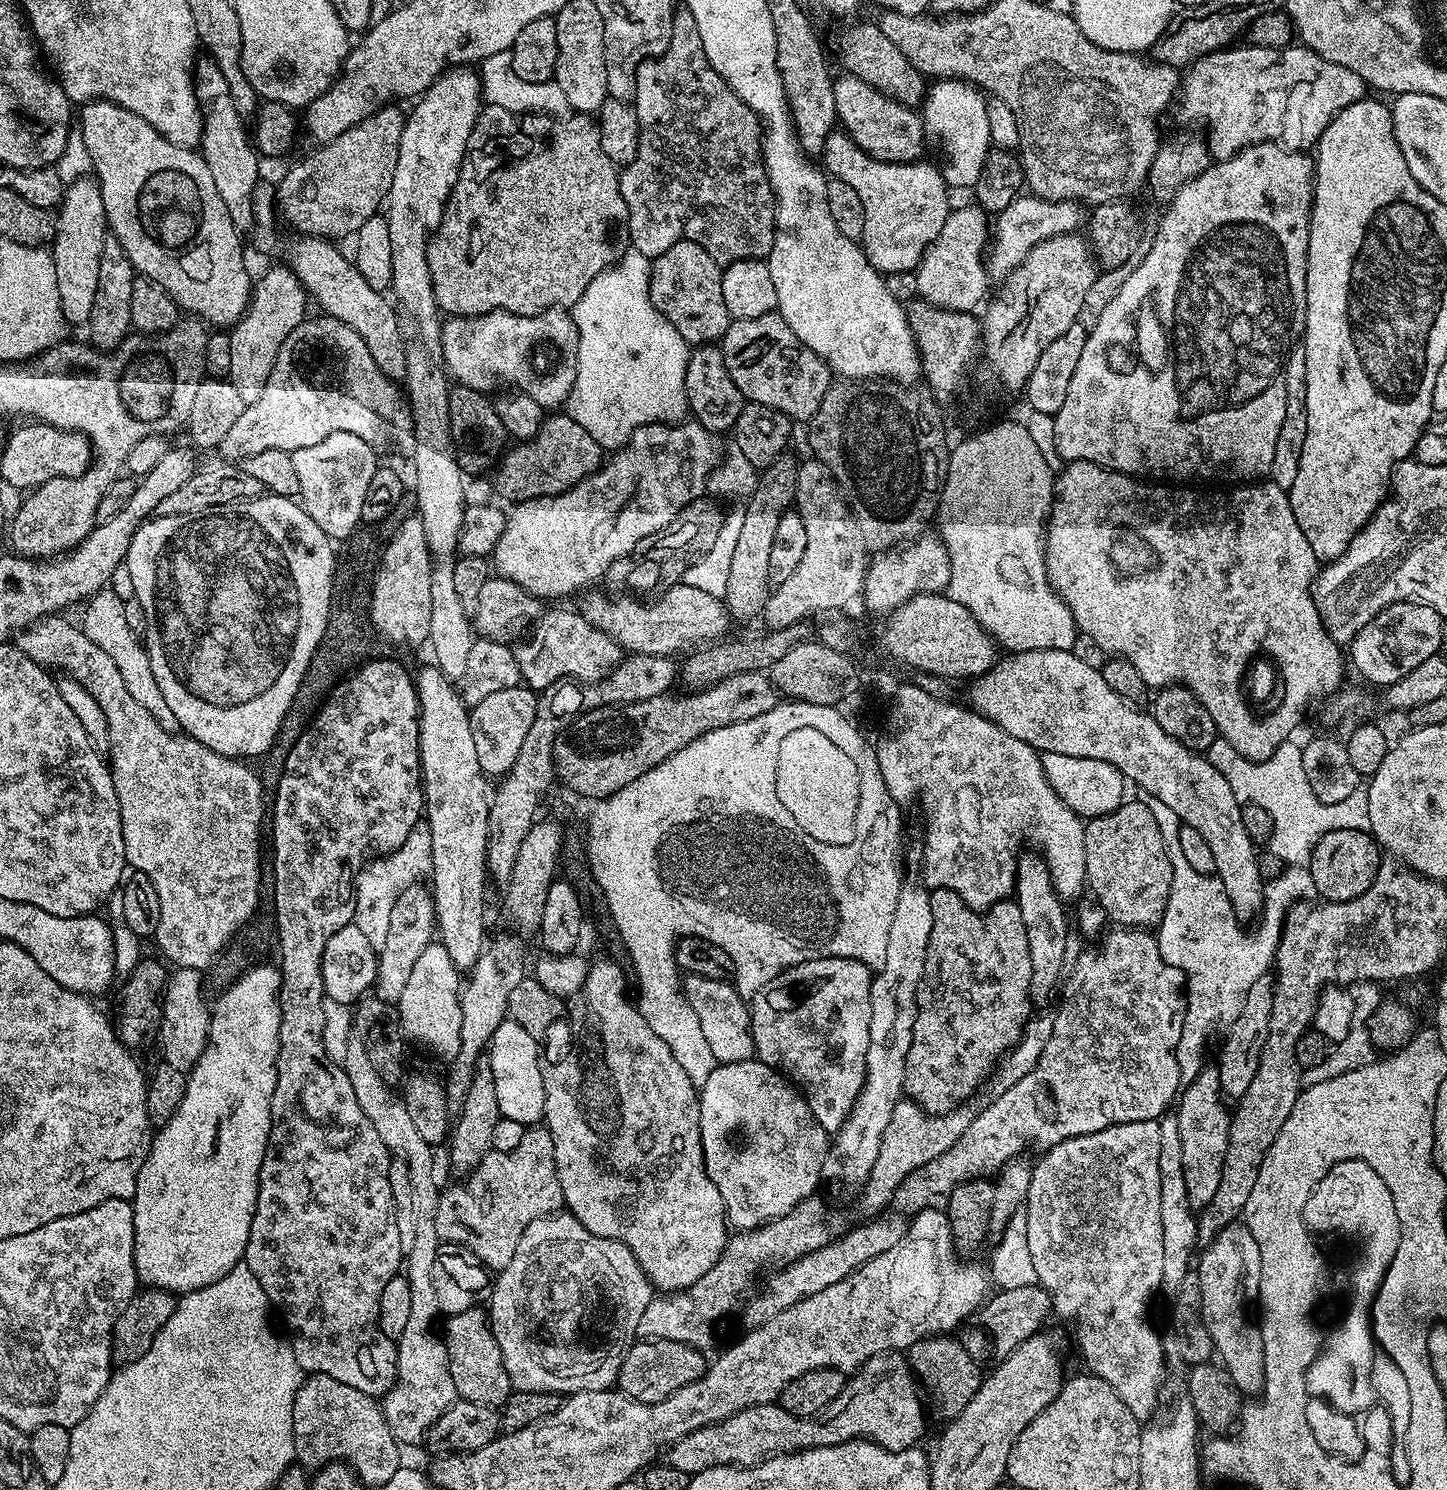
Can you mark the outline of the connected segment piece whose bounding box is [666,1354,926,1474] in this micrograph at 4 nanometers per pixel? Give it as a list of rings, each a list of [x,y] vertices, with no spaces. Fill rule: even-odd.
[[[900,1354],[872,1356],[855,1374],[845,1379],[844,1389],[838,1394],[838,1398],[834,1398],[834,1402],[828,1405],[823,1418],[795,1416],[787,1412],[778,1402],[750,1406],[730,1418],[719,1420],[717,1424],[707,1424],[705,1428],[686,1434],[667,1449],[666,1460],[678,1470],[695,1474],[702,1470],[710,1470],[714,1466],[727,1464],[751,1466],[781,1452],[801,1452],[807,1448],[834,1446],[847,1440],[873,1440],[875,1444],[880,1444],[891,1452],[901,1452],[904,1448],[911,1448],[921,1443],[924,1412],[926,1416],[926,1404],[922,1399],[918,1381],[908,1367],[907,1359]]]

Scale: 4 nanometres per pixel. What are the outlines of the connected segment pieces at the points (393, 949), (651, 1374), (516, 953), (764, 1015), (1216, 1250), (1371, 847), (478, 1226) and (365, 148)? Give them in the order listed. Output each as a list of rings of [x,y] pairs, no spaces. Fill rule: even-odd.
[[[413,886],[402,890],[396,896],[390,910],[390,926],[386,930],[386,942],[378,949],[376,958],[376,983],[374,994],[387,1004],[399,1005],[402,990],[406,990],[406,981],[414,970],[422,950],[433,943],[436,926],[436,907],[432,904],[432,895],[427,887]]]
[[[640,1340],[628,1349],[626,1358],[620,1367],[615,1387],[625,1396],[638,1402],[653,1404],[662,1402],[670,1394],[682,1390],[690,1382],[702,1378],[706,1367],[705,1353],[698,1348],[691,1348],[682,1342],[665,1340]]]
[[[502,936],[493,944],[491,941],[476,959],[460,994],[462,1046],[458,1046],[458,1054],[450,1062],[449,1068],[452,1069],[448,1072],[448,1080],[446,1079],[449,1105],[458,1106],[466,1098],[474,1065],[485,1055],[494,1030],[498,1030],[500,1023],[508,1016],[508,999],[514,986],[518,986],[518,982],[525,978],[524,948],[519,940],[512,936]]]
[[[819,956],[817,960],[804,961],[792,968],[785,968],[770,981],[767,987],[758,990],[750,1000],[752,1041],[756,1047],[755,1059],[784,1074],[800,1090],[816,1121],[830,1134],[839,1132],[840,1127],[844,1125],[844,1120],[850,1114],[866,1078],[866,1050],[870,1042],[870,990],[872,989],[873,975],[873,969],[857,960],[838,958],[837,956]]]
[[[1237,1222],[1226,1225],[1215,1238],[1207,1241],[1205,1248],[1208,1249],[1204,1253],[1203,1251],[1199,1253],[1198,1263],[1194,1268],[1200,1287],[1202,1322],[1212,1339],[1215,1355],[1230,1374],[1234,1386],[1245,1397],[1252,1398],[1263,1392],[1266,1370],[1265,1333],[1261,1329],[1259,1332],[1248,1321],[1248,1312],[1244,1309],[1260,1294],[1262,1257],[1258,1255],[1258,1242],[1254,1242],[1254,1234],[1247,1224]]]
[[[1330,830],[1314,846],[1310,862],[1306,865],[1314,878],[1316,896],[1324,902],[1346,902],[1366,894],[1380,869],[1382,849],[1371,831]]]
[[[544,1126],[529,1127],[522,1142],[518,1142],[514,1150],[487,1152],[475,1170],[468,1173],[463,1182],[456,1183],[460,1184],[452,1184],[448,1189],[445,1187],[440,1193],[434,1230],[442,1242],[462,1244],[470,1249],[485,1268],[496,1274],[510,1266],[510,1258],[514,1258],[514,1250],[518,1250],[518,1238],[522,1238],[530,1222],[551,1216],[565,1207],[562,1182],[558,1182],[558,1170],[554,1162],[554,1138]]]
[[[380,106],[376,111],[369,113],[364,120],[358,122],[353,128],[348,128],[342,134],[338,134],[338,138],[334,138],[328,144],[322,144],[313,147],[313,152],[309,156],[304,156],[288,173],[285,174],[281,180],[278,180],[278,208],[290,223],[299,233],[307,234],[309,236],[323,236],[326,240],[333,242],[339,241],[339,236],[351,237],[362,226],[362,222],[366,222],[366,218],[377,215],[381,211],[382,205],[385,203],[390,186],[394,182],[394,170],[398,166],[398,146],[402,138],[402,130],[404,129],[404,122],[406,119],[405,113],[399,112],[398,109],[392,108],[396,106]]]

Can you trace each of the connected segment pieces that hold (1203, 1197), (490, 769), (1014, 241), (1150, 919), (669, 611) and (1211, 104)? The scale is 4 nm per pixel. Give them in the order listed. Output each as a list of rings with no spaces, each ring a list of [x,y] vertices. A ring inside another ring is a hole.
[[[1201,1067],[1199,1074],[1179,1093],[1178,1103],[1174,1108],[1178,1134],[1182,1138],[1182,1170],[1186,1174],[1186,1192],[1190,1194],[1190,1206],[1197,1210],[1203,1210],[1207,1206],[1218,1190],[1218,1182],[1222,1182],[1222,1166],[1226,1162],[1228,1135],[1232,1125],[1230,1108],[1224,1105],[1226,1100],[1220,1091],[1219,1071],[1215,1067],[1208,1067]]]
[[[521,686],[498,690],[487,698],[482,698],[482,702],[471,705],[470,730],[474,734],[478,766],[482,766],[485,777],[503,777],[514,766],[514,758],[518,758],[518,750],[522,750],[522,742],[526,742],[526,734],[536,717],[537,699],[537,693],[533,689]]]
[[[1020,194],[1010,202],[1008,206],[1001,212],[995,213],[994,227],[990,232],[990,247],[986,252],[986,267],[988,275],[993,281],[1003,281],[1005,276],[1009,276],[1018,265],[1022,262],[1022,258],[1026,258],[1026,254],[1030,254],[1030,250],[1038,244],[1038,242],[1046,238],[1052,238],[1058,234],[1066,234],[1067,232],[1076,232],[1079,224],[1082,224],[1082,214],[1080,218],[1081,205],[1075,199],[1065,198],[1063,200],[1044,200],[1041,196],[1031,194]]]
[[[1143,799],[1131,800],[1119,804],[1110,814],[1091,817],[1085,823],[1087,887],[1096,895],[1093,896],[1095,903],[1102,906],[1105,917],[1113,925],[1152,930],[1163,918],[1166,902],[1172,893],[1172,867],[1162,830],[1158,830],[1158,822],[1154,822],[1154,814],[1150,814]]]
[[[676,582],[673,588],[667,588],[663,589],[665,592],[657,600],[649,604],[643,604],[632,596],[624,596],[632,594],[617,595],[620,597],[615,600],[604,592],[588,590],[583,593],[584,601],[578,605],[578,611],[586,618],[586,622],[590,622],[590,626],[610,634],[610,638],[618,641],[621,649],[628,654],[673,657],[676,652],[683,653],[693,646],[715,641],[727,633],[724,631],[730,625],[730,617],[721,597],[706,594],[706,590],[686,586],[683,582]]]
[[[1229,46],[1219,52],[1211,52],[1189,64],[1179,86],[1180,116],[1184,120],[1197,120],[1200,124],[1208,124],[1206,143],[1209,157],[1213,161],[1228,160],[1235,152],[1241,152],[1251,144],[1265,142],[1282,144],[1293,150],[1311,149],[1329,122],[1341,110],[1365,99],[1366,85],[1362,78],[1358,78],[1358,74],[1354,74],[1354,70],[1330,62],[1314,50],[1303,46],[1236,47]]]

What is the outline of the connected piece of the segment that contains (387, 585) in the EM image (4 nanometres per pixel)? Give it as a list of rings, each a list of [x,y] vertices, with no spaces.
[[[412,514],[396,528],[392,541],[385,543],[380,567],[372,582],[370,611],[372,624],[389,645],[424,644],[430,634],[430,582],[433,558],[419,515]]]

